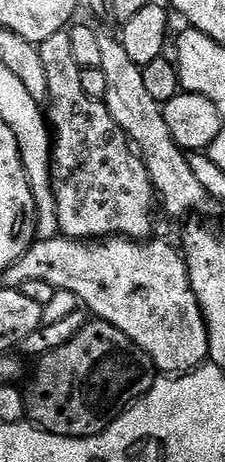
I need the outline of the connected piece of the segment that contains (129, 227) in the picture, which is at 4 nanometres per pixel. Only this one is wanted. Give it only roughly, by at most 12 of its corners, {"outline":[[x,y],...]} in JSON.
{"outline":[[68,30],[39,43],[59,233],[151,239],[143,158],[86,96]]}

